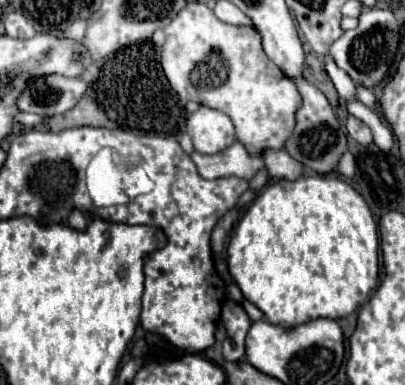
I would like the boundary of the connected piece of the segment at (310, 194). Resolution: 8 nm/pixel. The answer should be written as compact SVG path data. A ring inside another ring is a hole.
M334 172L322 175L303 175L298 177L296 181L282 179L282 181L268 185L266 189L262 189L256 195L256 199L252 201L252 205L246 209L246 213L242 215L240 223L236 225L236 231L228 243L228 269L230 269L234 283L242 289L244 297L250 303L254 303L264 313L264 317L268 317L268 321L274 325L294 327L298 323L306 323L306 321L312 321L318 317L340 319L340 317L354 313L370 297L370 293L376 289L376 283L378 283L378 225L376 225L364 197L350 183L346 183L344 179L336 176Z

